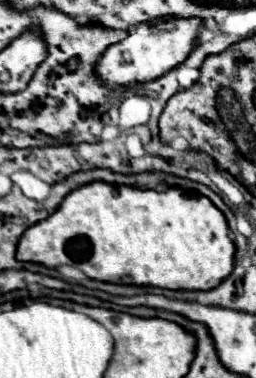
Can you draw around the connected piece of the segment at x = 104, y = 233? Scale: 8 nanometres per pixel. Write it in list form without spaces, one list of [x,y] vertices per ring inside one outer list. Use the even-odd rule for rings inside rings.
[[[90,182],[84,184],[76,190],[72,190],[62,202],[60,206],[42,222],[36,222],[34,226],[30,226],[20,242],[18,242],[18,260],[22,262],[38,262],[50,268],[58,268],[62,264],[72,264],[78,270],[82,270],[88,278],[94,280],[104,280],[104,282],[114,282],[114,284],[126,284],[132,282],[136,286],[158,286],[158,288],[170,288],[170,290],[210,290],[214,288],[214,284],[220,284],[232,270],[234,270],[234,254],[236,254],[236,246],[230,238],[230,228],[226,222],[226,216],[214,206],[214,202],[206,196],[196,196],[196,194],[188,194],[176,186],[166,188],[164,192],[156,192],[156,190],[138,190],[134,186],[114,186],[114,184],[106,184],[106,182]]]

